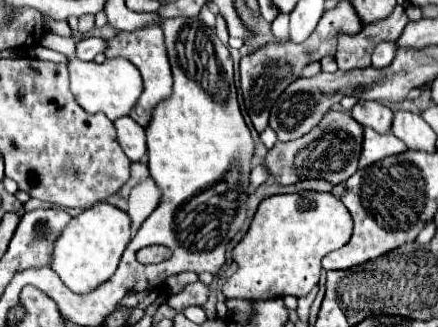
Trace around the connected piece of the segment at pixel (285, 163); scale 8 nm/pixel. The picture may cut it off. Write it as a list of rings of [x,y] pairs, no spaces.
[[[328,111],[318,127],[308,135],[290,143],[276,143],[264,157],[264,167],[280,185],[294,185],[304,179],[326,179],[332,185],[344,183],[358,169],[358,157],[362,151],[364,127],[352,119],[346,111]]]

